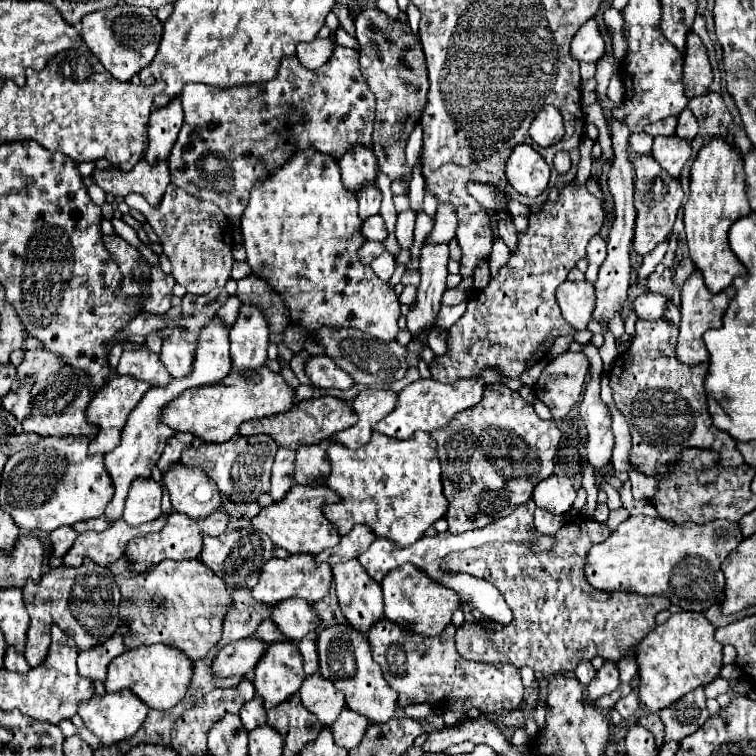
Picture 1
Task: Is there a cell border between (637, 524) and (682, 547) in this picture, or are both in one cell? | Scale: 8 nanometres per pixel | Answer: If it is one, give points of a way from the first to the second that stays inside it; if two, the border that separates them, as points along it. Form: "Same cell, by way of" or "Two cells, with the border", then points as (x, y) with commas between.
Same cell, by way of (656, 540)

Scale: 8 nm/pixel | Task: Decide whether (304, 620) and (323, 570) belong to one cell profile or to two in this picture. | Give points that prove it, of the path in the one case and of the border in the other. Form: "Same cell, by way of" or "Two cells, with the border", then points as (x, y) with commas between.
Two cells, with the border (270, 607), (275, 606), (278, 603), (284, 602), (286, 599), (291, 598), (302, 598), (305, 599), (309, 604), (312, 604)

